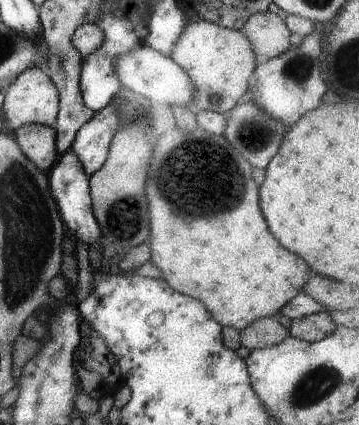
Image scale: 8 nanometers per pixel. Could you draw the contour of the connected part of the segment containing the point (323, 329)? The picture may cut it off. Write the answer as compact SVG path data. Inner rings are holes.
M323 307L321 312L300 319L292 319L288 331L291 337L312 343L329 336L335 328L336 324L329 314L329 309Z

